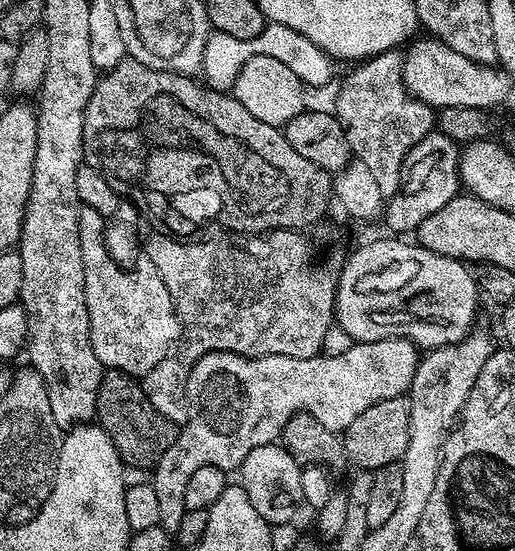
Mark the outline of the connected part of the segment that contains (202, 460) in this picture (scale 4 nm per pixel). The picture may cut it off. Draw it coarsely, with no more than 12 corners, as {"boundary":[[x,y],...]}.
{"boundary":[[405,336],[335,356],[209,352],[152,469],[173,533],[200,466],[241,469],[307,412],[336,433],[409,393]]}

